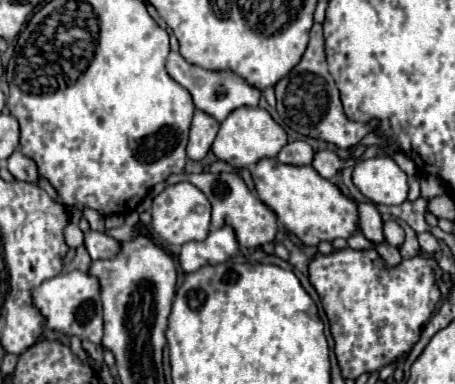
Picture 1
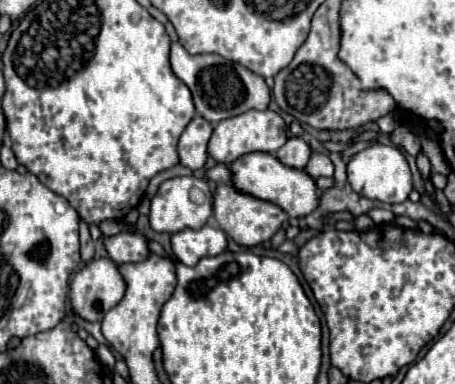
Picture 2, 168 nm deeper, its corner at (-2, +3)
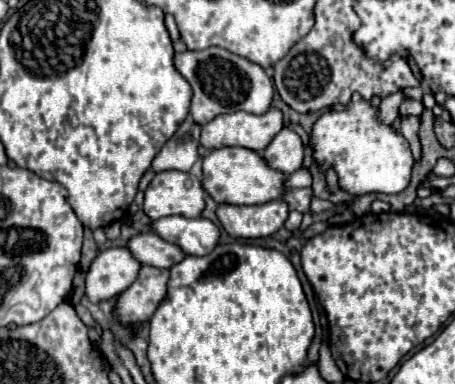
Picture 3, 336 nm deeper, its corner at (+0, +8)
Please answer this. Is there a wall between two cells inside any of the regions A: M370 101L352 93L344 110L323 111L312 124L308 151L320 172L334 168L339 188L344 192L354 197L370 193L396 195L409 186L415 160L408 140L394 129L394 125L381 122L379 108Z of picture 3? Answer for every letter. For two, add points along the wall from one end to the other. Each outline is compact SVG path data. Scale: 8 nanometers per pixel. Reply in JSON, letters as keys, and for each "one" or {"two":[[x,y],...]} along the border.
{"A":"one"}

